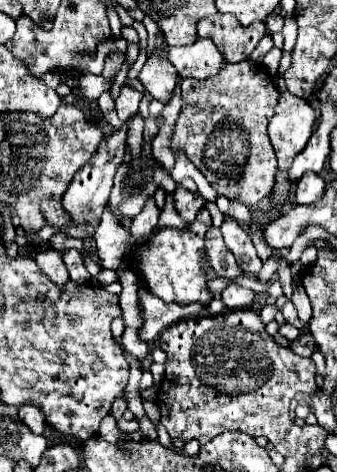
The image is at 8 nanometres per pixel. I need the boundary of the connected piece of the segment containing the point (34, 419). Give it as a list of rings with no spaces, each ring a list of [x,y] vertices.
[[[22,405],[22,407],[18,407],[18,415],[22,415],[22,423],[26,423],[26,427],[30,427],[30,431],[34,431],[36,435],[44,433],[46,421],[44,421],[42,411],[38,411],[38,407]]]

